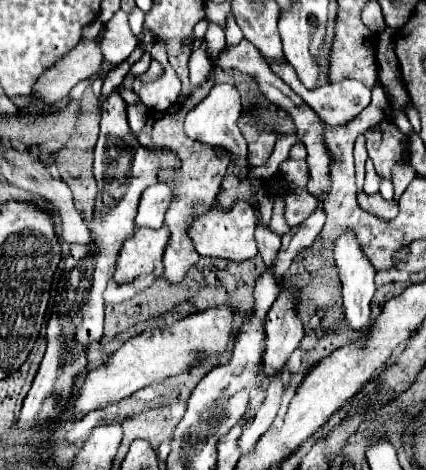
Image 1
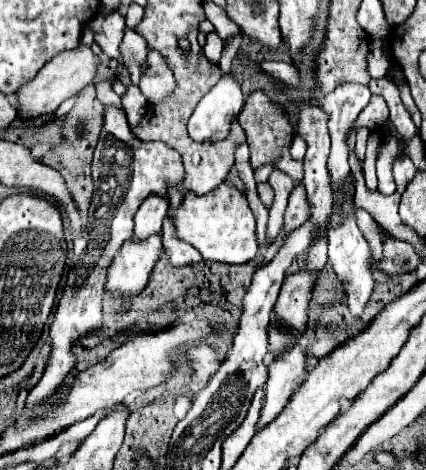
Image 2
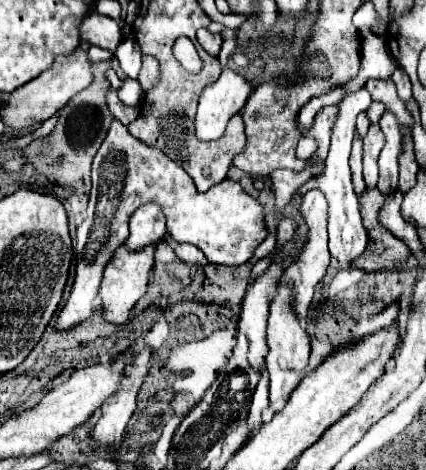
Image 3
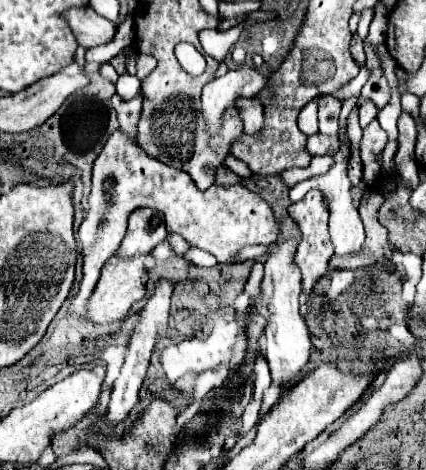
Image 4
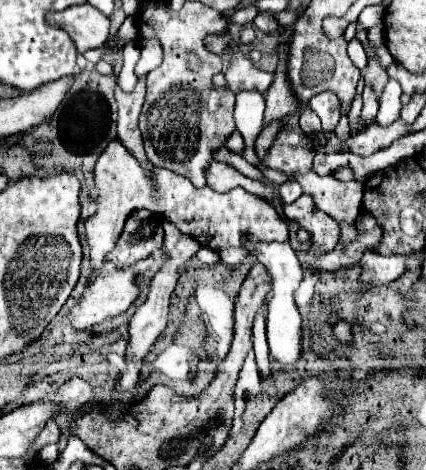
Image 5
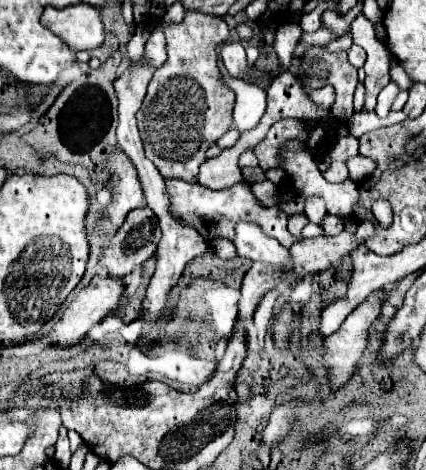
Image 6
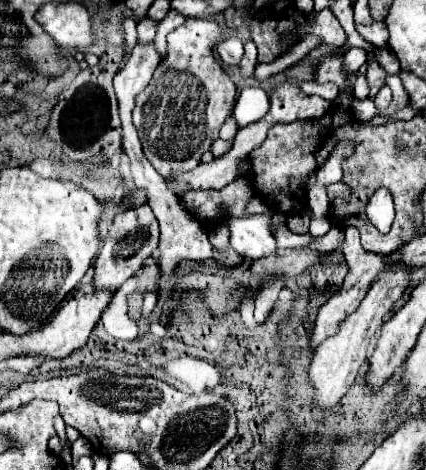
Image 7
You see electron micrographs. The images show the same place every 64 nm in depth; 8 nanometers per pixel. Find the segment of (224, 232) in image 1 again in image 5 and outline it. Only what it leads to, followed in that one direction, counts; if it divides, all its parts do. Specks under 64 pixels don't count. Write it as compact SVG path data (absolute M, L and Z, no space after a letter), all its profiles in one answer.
M110 140L108 146L104 148L104 152L100 154L96 168L94 168L94 184L96 184L96 194L94 194L94 202L96 202L96 214L92 214L88 220L84 220L84 236L86 242L90 246L90 280L88 284L96 278L106 254L116 246L120 232L124 228L124 222L128 218L128 214L132 214L134 210L148 209L153 213L162 214L168 222L172 222L180 232L192 236L200 246L204 248L212 248L216 252L220 252L222 248L230 248L230 246L242 246L242 236L246 234L250 242L286 242L288 240L288 226L286 222L278 216L278 212L260 196L246 192L244 188L232 188L230 192L216 192L208 186L204 188L196 188L186 176L180 176L168 168L160 168L154 166L152 170L146 170L144 164L140 164L134 154L118 140Z

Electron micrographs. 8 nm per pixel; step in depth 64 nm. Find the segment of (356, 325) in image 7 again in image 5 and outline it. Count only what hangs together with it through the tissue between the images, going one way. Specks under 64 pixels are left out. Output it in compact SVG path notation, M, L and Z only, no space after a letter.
M340 322L340 324L336 324L334 334L336 334L336 338L340 340L340 344L350 344L350 340L352 340L350 324L348 324L348 322Z

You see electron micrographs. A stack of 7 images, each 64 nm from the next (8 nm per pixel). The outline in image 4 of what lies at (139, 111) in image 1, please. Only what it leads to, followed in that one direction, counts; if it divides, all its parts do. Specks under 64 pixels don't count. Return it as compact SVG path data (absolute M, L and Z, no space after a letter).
M122 74L120 80L116 82L116 94L122 100L132 100L140 92L140 80L130 74Z

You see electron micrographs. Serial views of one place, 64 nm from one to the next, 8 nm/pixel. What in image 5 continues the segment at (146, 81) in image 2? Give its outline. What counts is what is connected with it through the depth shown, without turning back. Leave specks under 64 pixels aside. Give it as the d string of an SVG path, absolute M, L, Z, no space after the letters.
M146 40L144 46L142 46L142 54L140 54L140 60L136 64L136 70L134 70L136 76L144 76L150 70L158 68L160 66L160 60L162 60L160 42L158 40Z

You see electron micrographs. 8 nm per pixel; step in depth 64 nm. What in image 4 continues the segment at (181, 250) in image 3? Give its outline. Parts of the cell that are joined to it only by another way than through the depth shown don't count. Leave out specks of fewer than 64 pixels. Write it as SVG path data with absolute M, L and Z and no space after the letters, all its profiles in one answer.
M194 246L188 248L188 252L184 252L182 258L196 264L196 266L214 266L216 264L216 258L212 254L208 254L208 252L200 250L200 248L194 248Z

